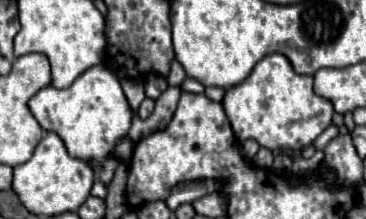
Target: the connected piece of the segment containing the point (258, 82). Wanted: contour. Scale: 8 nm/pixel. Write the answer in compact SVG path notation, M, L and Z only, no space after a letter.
M268 54L262 58L242 84L226 90L222 100L236 138L240 142L252 138L272 152L282 148L300 150L312 144L330 126L334 114L332 102L318 96L312 86L314 78L296 74L284 54Z

